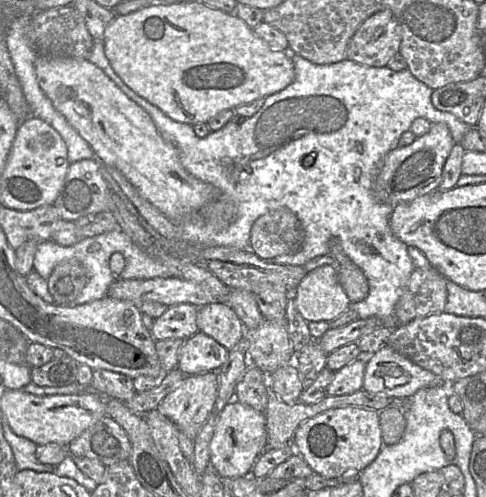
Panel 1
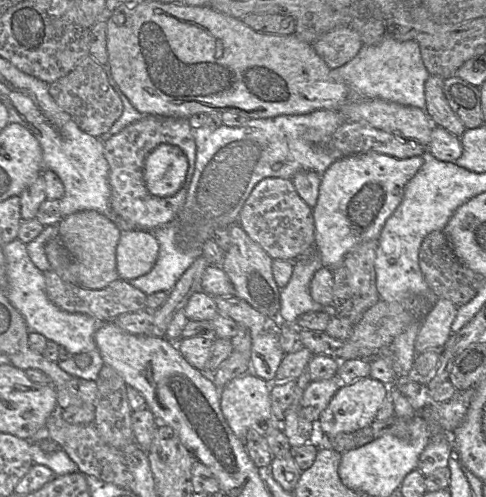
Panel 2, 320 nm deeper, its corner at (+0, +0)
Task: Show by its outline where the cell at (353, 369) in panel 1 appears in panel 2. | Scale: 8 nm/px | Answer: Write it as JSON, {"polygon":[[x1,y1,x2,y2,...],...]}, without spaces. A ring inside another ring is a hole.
{"polygon":[[337,376,320,381,311,381,304,390,300,402,301,416,317,425,321,413,341,385]]}

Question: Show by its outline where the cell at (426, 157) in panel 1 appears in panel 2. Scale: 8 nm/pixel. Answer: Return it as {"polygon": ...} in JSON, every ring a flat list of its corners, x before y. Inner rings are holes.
{"polygon":[[366,152,342,157,321,176,319,195,312,208,315,248,323,266,333,270,356,246,378,240,386,220,400,205,406,184,423,165,422,156,396,159,389,155]]}

